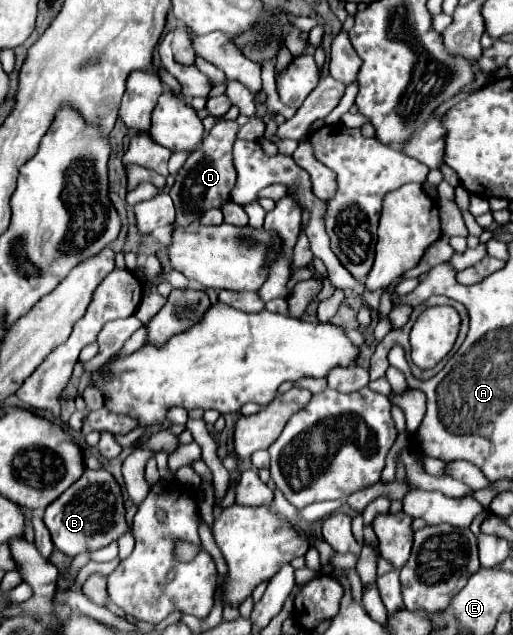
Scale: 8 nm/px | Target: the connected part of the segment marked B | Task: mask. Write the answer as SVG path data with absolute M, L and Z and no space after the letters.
M86 469L84 475L46 509L44 523L52 535L54 547L60 549L64 555L76 557L80 553L96 551L118 541L128 531L124 515L126 509L118 481L104 469Z

